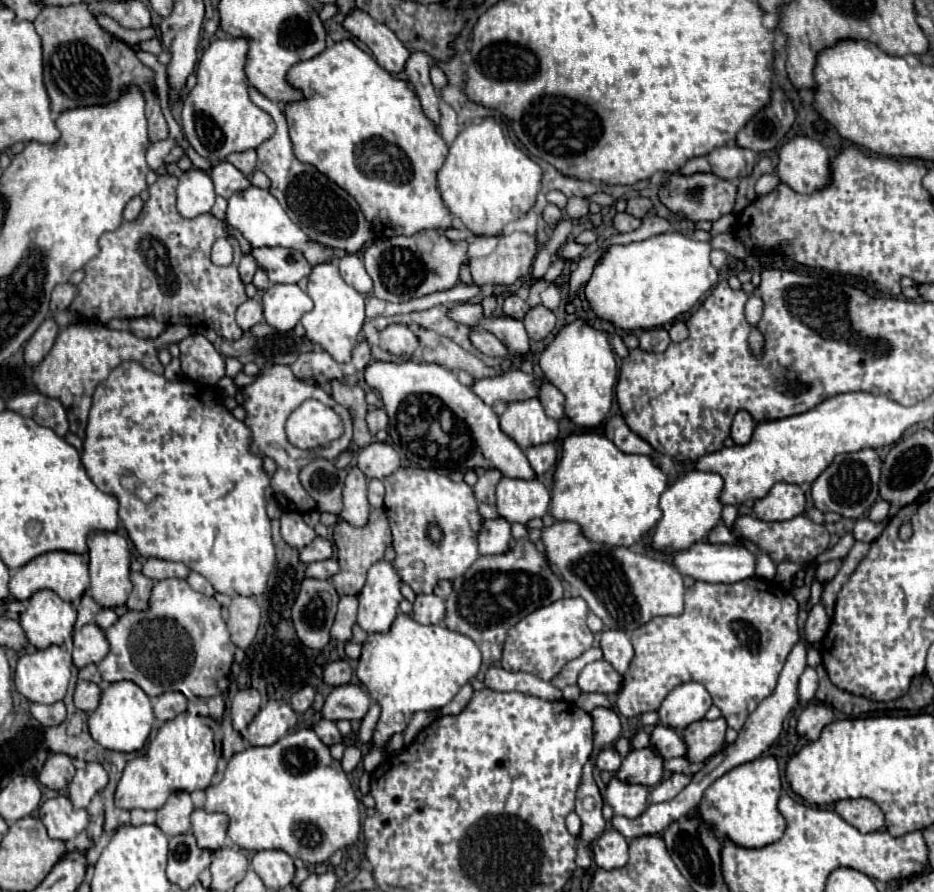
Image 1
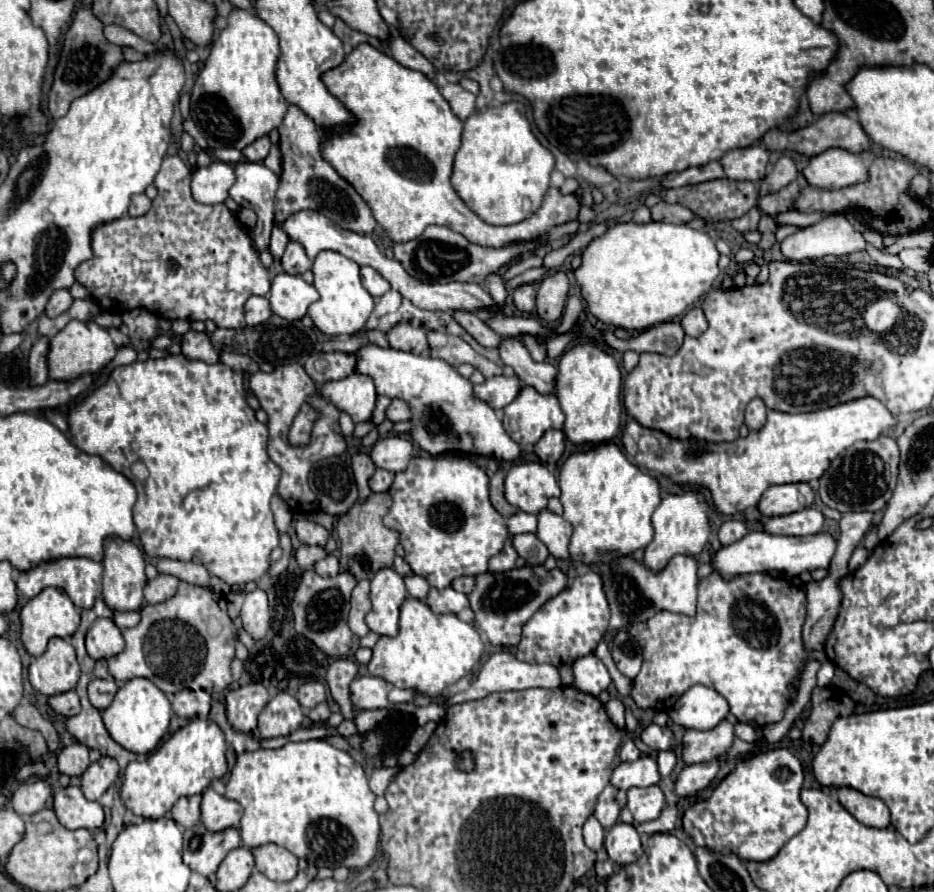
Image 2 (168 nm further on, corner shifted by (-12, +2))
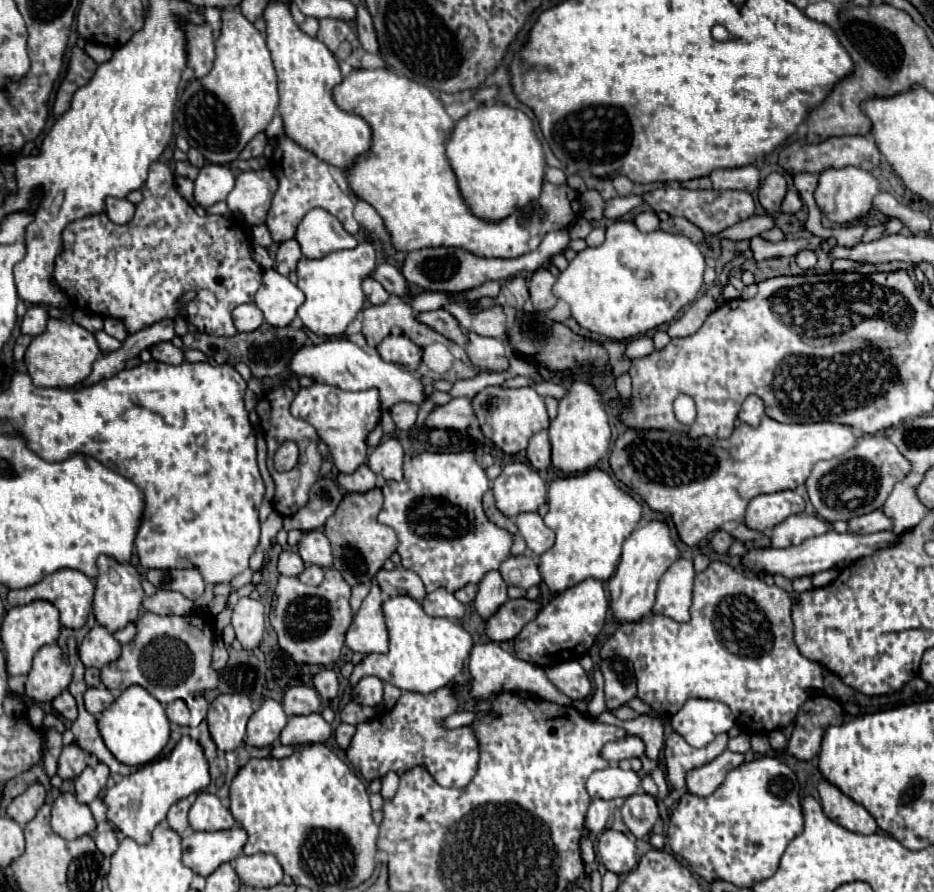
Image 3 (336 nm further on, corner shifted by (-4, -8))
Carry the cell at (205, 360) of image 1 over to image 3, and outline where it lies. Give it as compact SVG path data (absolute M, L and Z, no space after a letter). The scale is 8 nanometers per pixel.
M162 341L162 343L152 345L150 353L152 353L152 359L156 359L160 363L168 363L168 365L180 365L184 359L182 349L174 347L170 341Z

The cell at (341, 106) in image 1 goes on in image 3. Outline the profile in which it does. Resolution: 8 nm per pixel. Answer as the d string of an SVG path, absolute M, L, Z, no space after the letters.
M354 69L334 89L334 101L340 109L364 117L372 127L370 151L346 171L346 177L356 195L380 213L392 243L402 251L460 247L478 257L520 257L534 251L548 231L570 227L582 211L574 189L546 181L540 197L512 215L500 221L476 217L464 201L444 153L454 129L452 117L428 87L392 69Z

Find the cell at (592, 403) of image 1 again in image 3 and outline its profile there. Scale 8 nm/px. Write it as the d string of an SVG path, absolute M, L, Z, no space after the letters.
M574 383L570 393L558 403L558 415L550 423L550 445L552 445L552 465L564 475L584 473L606 455L610 445L610 425L604 411L604 401L598 391L588 383Z

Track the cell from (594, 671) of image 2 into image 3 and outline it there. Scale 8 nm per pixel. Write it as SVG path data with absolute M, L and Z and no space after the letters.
M568 661L568 663L558 663L556 667L546 667L544 673L548 675L550 683L556 685L572 701L578 701L590 695L590 679L578 661Z

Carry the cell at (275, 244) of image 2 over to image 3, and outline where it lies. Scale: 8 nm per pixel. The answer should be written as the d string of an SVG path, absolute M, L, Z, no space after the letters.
M282 133L282 135L278 135L278 143L270 157L270 167L278 179L278 191L272 199L272 207L270 207L266 225L276 243L292 239L296 235L296 227L302 221L302 217L314 207L322 207L322 209L330 211L344 225L344 229L348 233L352 233L352 235L358 233L360 225L352 217L352 209L354 209L352 197L340 191L338 183L334 181L332 173L328 171L328 165L324 161L320 161L314 153L302 149L298 143L294 143L290 137L286 137Z

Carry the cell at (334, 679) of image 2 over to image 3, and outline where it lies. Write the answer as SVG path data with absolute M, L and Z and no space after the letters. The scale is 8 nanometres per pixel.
M322 669L314 675L314 689L320 693L322 699L330 701L338 695L338 677L332 669Z

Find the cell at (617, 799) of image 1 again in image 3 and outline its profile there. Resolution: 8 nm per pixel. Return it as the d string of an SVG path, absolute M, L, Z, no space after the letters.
M648 793L630 795L622 805L622 819L636 839L650 835L654 823L658 821L656 799Z

